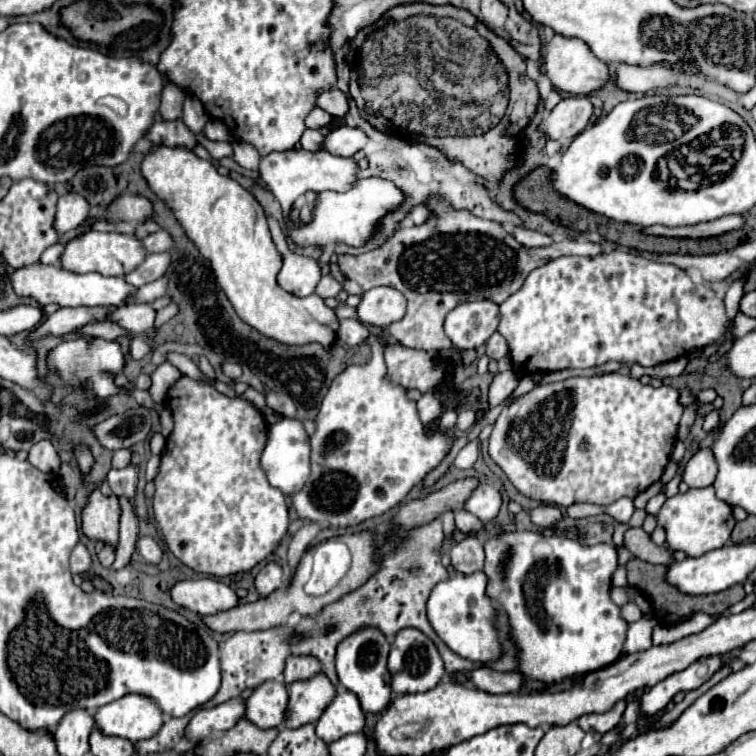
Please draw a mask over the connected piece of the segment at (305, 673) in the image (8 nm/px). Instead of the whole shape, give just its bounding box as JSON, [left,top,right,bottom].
[286,656,322,684]

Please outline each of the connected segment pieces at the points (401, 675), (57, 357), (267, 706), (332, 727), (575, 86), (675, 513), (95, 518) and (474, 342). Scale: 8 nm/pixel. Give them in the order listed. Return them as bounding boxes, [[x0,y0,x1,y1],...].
[[388,628,444,694],[48,338,124,398],[246,682,288,728],[316,688,366,744],[544,34,610,96],[656,486,736,556],[82,490,120,544],[444,302,500,348]]

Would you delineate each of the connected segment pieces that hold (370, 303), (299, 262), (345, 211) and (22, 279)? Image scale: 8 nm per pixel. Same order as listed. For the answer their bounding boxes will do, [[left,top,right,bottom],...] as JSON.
[[356,286,406,328],[268,218,322,296],[286,178,404,246],[10,264,134,306]]

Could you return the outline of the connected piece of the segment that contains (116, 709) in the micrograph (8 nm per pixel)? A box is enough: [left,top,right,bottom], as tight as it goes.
[94,694,164,742]

